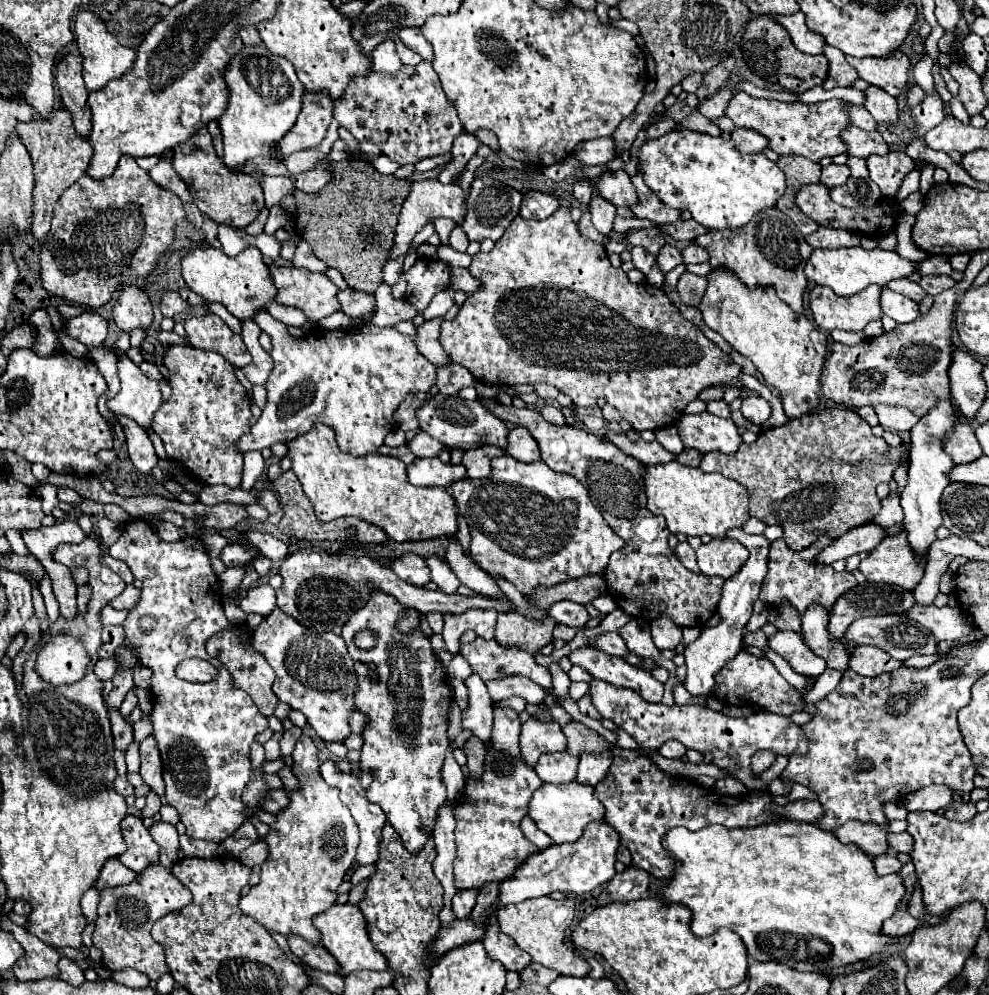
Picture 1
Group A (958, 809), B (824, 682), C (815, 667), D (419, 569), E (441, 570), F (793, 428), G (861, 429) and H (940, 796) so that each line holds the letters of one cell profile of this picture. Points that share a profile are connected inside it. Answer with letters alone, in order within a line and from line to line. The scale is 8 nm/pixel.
A
B
C
D
E
F G
H

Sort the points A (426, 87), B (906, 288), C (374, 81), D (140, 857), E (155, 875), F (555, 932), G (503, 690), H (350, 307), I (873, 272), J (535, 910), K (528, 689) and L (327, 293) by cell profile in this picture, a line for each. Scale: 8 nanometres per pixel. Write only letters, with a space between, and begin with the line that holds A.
A C
B
D
E
F J
G K
H
I
L

